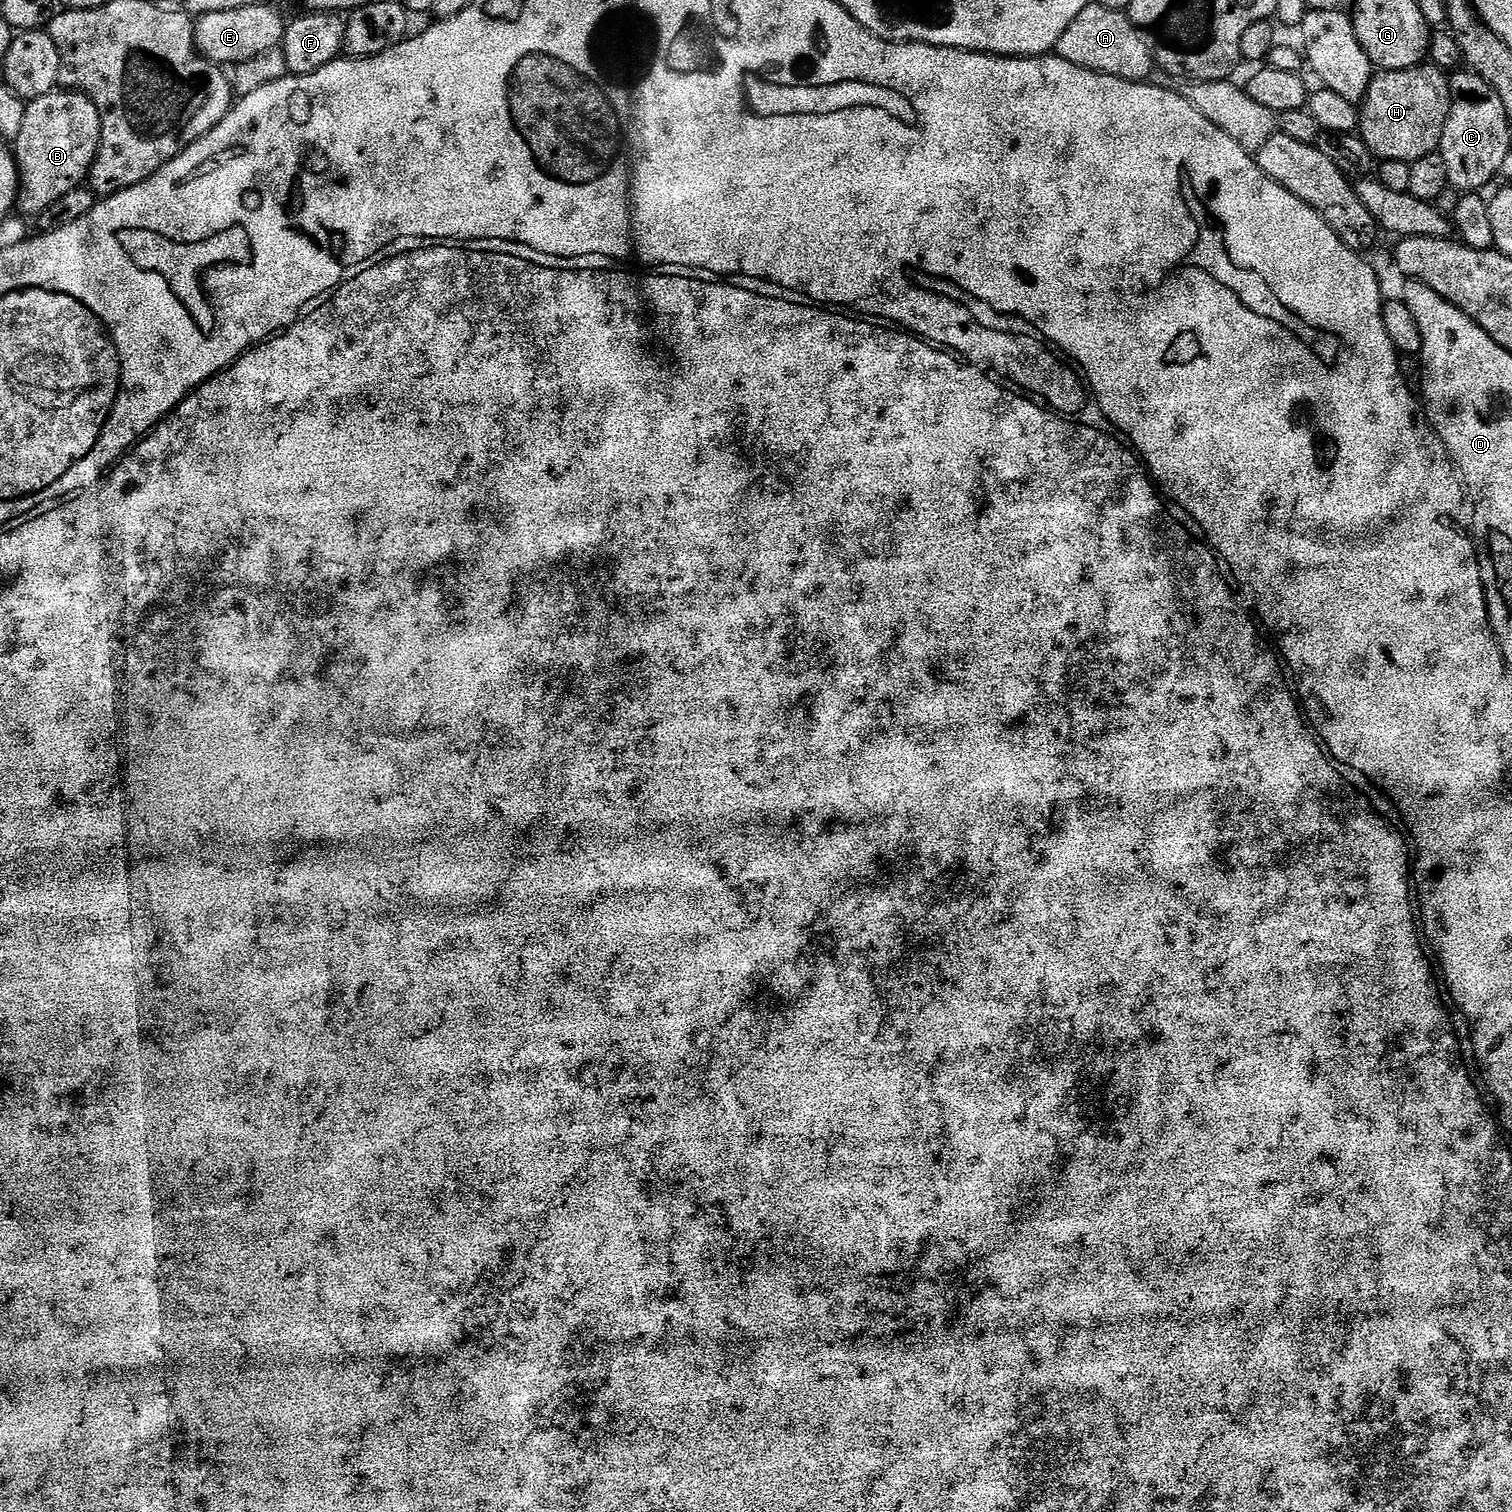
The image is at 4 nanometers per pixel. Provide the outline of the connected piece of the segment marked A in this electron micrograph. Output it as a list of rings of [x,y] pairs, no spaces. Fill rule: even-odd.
[[[1098,2],[1088,3],[1086,10],[1070,22],[1066,34],[1058,38],[1054,52],[1066,62],[1074,62],[1074,66],[1122,78],[1132,84],[1147,81],[1154,71],[1154,48],[1149,37],[1130,22],[1127,11],[1107,8]]]

